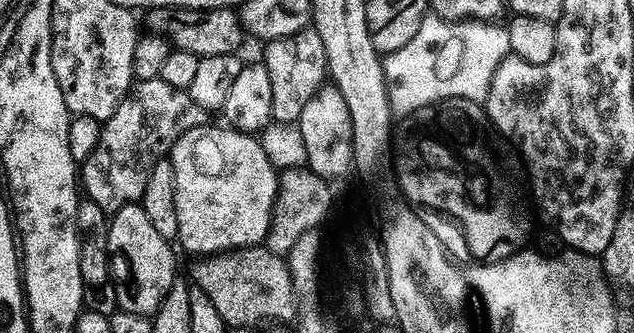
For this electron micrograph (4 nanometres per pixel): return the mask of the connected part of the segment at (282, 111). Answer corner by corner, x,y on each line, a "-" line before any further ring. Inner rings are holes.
311,26
284,38
269,40
263,48
265,50
262,62
266,65
272,83
272,110
278,109
273,119
294,122
294,113
304,110
308,98
316,94
316,90
322,86
327,77
322,39
319,32

